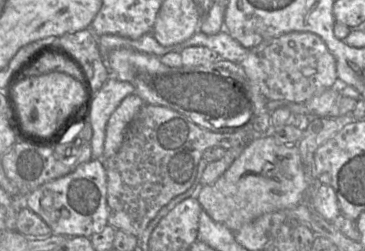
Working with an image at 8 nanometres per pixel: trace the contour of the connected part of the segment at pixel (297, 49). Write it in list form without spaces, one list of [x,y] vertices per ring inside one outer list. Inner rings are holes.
[[[289,32],[267,39],[251,48],[239,64],[250,83],[267,100],[304,103],[325,90],[338,86],[335,57],[325,42],[311,32]]]

